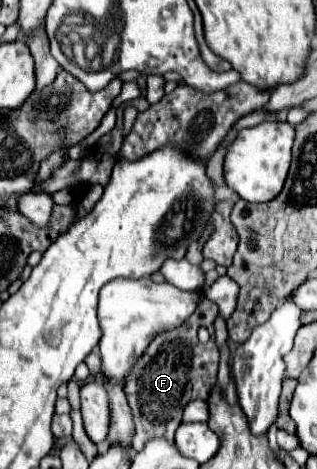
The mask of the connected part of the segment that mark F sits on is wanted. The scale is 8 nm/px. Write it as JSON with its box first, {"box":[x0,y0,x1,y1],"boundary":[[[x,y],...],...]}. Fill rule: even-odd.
{"box":[124,298,220,452],"boundary":[[[202,298],[202,302],[198,302],[196,312],[180,328],[162,332],[150,342],[144,356],[132,368],[130,378],[126,378],[124,392],[136,424],[132,438],[132,448],[136,452],[140,452],[146,440],[154,436],[164,436],[168,440],[174,440],[174,432],[182,422],[184,406],[196,396],[208,400],[210,390],[216,386],[216,372],[220,360],[220,352],[216,350],[214,334],[212,334],[214,332],[212,324],[216,316],[218,316],[218,306],[212,300]],[[200,326],[206,326],[210,330],[210,340],[206,344],[200,344],[196,338],[196,330]]]}

